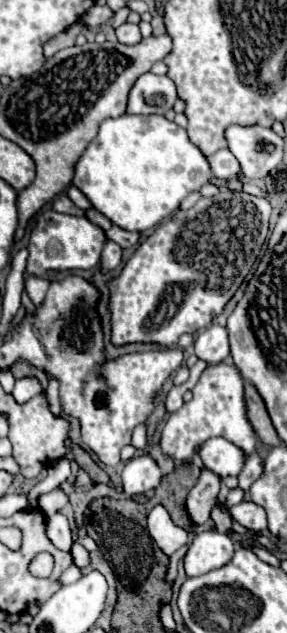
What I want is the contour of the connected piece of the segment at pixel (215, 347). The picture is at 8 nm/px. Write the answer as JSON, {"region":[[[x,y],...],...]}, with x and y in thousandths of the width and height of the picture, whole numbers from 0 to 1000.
{"region":[[[732,513],[725,520],[711,520],[683,539],[676,539],[676,551],[690,567],[746,577],[746,573],[774,573],[794,561],[801,561],[801,545],[794,545],[794,523],[787,517],[767,513]]]}

